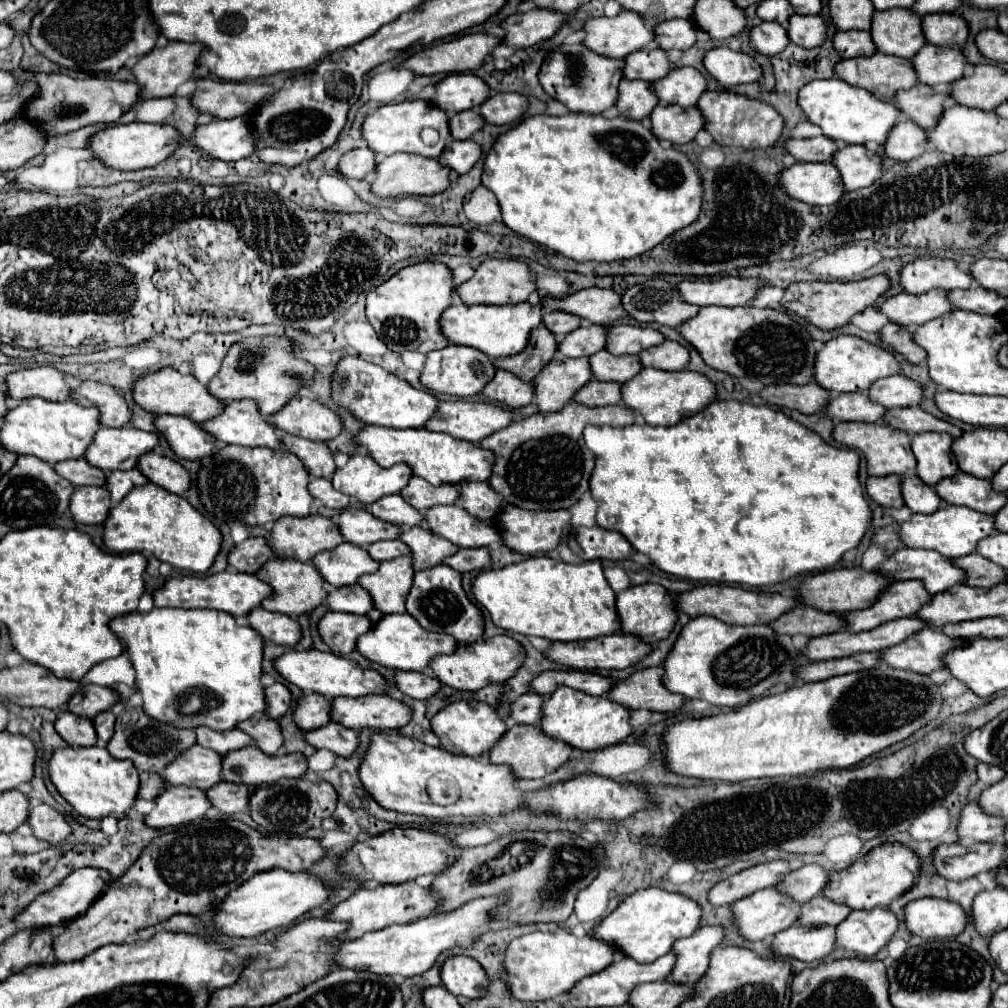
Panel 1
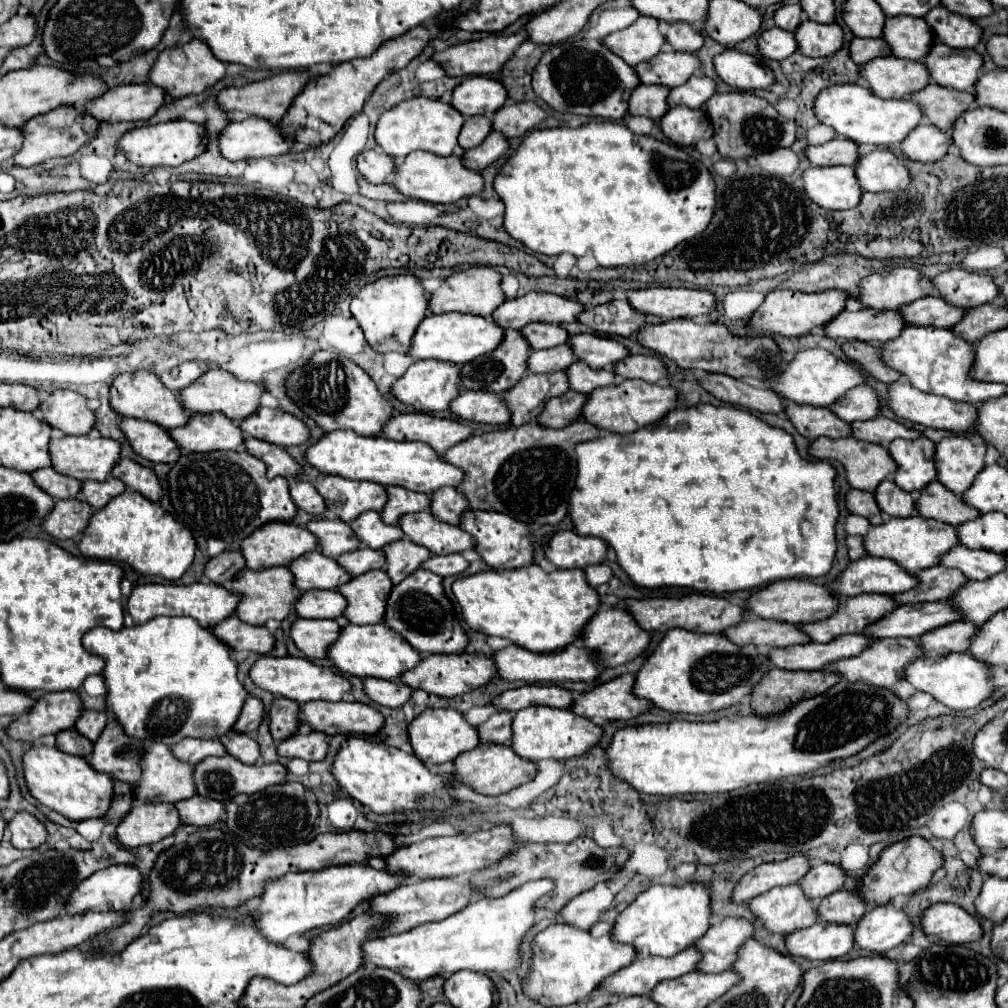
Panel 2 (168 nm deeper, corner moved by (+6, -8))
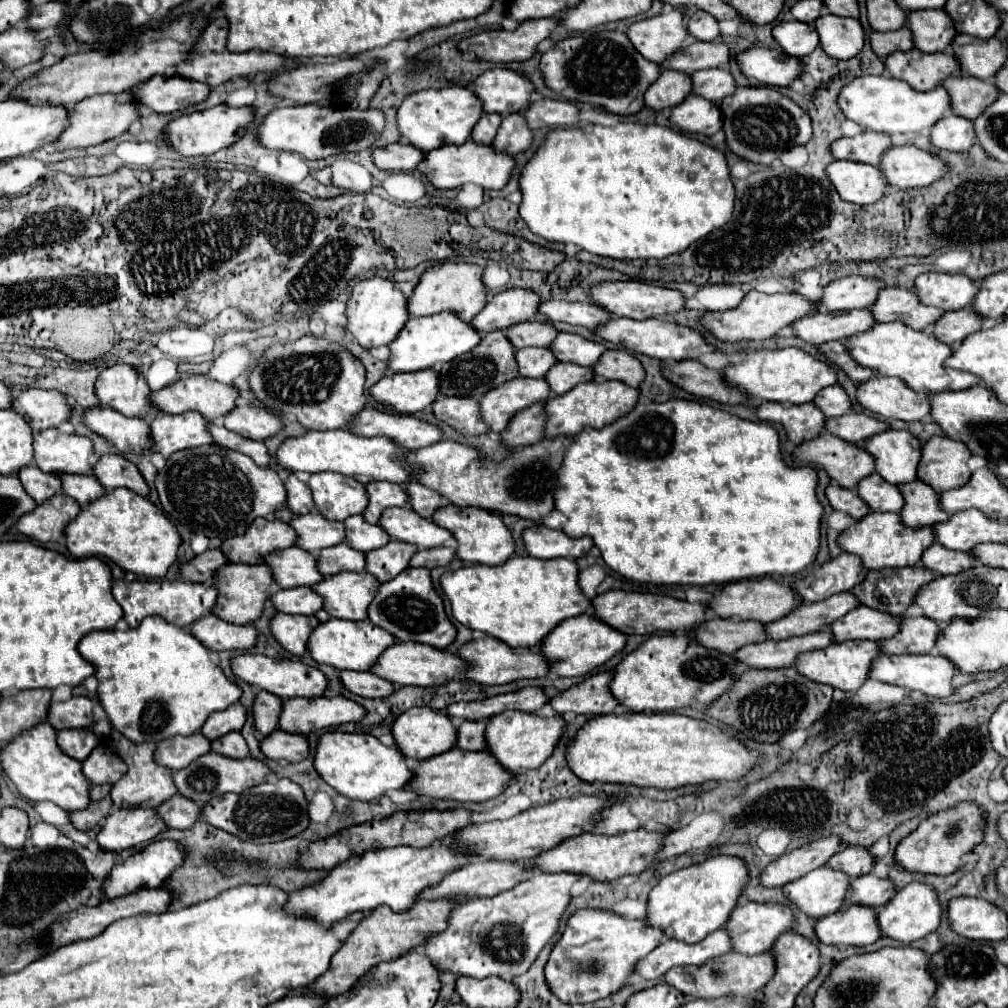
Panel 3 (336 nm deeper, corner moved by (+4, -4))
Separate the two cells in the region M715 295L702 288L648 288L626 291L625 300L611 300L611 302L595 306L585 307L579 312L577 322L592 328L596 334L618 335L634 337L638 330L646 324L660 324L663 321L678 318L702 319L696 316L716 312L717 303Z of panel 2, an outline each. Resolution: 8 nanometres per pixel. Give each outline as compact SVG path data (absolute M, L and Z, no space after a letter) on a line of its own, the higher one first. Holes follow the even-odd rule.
M648 288L626 291L632 309L641 314L656 315L663 321L678 318L702 319L696 316L716 312L715 295L702 288Z
M611 300L611 302L585 307L579 312L577 322L592 328L596 334L634 337L646 324L660 324L662 319L656 315L641 314L632 309L628 300Z

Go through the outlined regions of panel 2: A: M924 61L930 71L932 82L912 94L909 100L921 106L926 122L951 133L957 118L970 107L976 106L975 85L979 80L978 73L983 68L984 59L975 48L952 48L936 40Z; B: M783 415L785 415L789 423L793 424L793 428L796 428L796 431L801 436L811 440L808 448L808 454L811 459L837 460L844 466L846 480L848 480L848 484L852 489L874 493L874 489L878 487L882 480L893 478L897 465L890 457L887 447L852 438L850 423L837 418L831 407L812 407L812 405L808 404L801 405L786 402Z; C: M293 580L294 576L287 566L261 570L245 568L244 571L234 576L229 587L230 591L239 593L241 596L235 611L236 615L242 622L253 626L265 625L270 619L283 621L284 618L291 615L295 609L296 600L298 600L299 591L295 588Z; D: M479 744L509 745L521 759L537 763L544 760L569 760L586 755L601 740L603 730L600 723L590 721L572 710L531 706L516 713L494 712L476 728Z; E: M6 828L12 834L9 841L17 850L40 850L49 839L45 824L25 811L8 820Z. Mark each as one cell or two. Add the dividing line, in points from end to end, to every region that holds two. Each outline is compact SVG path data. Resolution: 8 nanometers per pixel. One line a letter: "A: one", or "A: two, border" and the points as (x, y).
A: two, border (932, 82), (951, 89), (973, 92)
B: two, border (850, 435), (836, 438), (822, 435), (811, 441)
C: one
D: two, border (513, 713), (510, 723), (511, 737), (508, 743)
E: one

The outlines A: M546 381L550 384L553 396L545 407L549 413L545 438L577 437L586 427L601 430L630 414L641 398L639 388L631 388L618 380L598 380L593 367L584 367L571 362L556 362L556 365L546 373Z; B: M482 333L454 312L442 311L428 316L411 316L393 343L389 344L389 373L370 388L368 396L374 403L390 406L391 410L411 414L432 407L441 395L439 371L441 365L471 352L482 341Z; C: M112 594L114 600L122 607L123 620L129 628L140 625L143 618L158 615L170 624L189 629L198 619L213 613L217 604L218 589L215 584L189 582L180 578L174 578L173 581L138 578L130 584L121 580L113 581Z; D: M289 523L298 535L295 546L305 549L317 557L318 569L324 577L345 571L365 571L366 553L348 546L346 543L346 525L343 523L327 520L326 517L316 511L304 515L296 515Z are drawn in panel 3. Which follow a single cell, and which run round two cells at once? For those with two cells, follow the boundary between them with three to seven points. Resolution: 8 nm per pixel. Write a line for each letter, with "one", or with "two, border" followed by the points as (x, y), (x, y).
A: two, border (597, 379), (577, 383), (566, 393), (553, 396)
B: two, border (437, 368), (433, 366), (415, 371), (390, 372)
C: one
D: two, border (345, 543), (324, 547), (317, 557)

